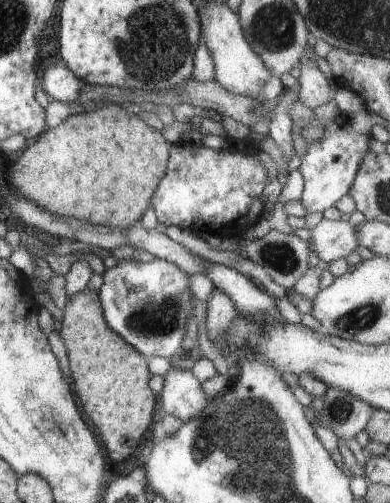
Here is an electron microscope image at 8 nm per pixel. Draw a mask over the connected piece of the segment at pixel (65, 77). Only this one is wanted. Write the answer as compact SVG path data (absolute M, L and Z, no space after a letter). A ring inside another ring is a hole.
M53 65L45 69L39 76L40 87L50 100L74 104L83 91L84 82L75 77L75 74L65 65Z

